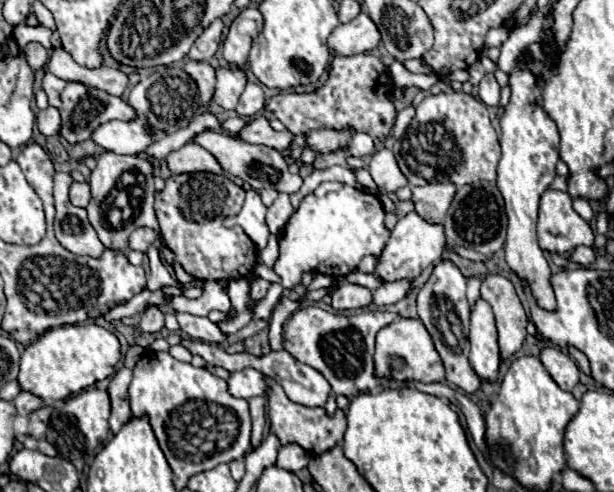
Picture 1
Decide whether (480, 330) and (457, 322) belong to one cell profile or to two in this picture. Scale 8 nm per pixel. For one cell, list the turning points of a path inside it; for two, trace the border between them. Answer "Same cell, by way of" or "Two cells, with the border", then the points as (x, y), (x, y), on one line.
Two cells, with the border (470, 309), (470, 332), (468, 335), (470, 344), (469, 362), (471, 363), (473, 370), (477, 372), (477, 374), (482, 378), (482, 380)

